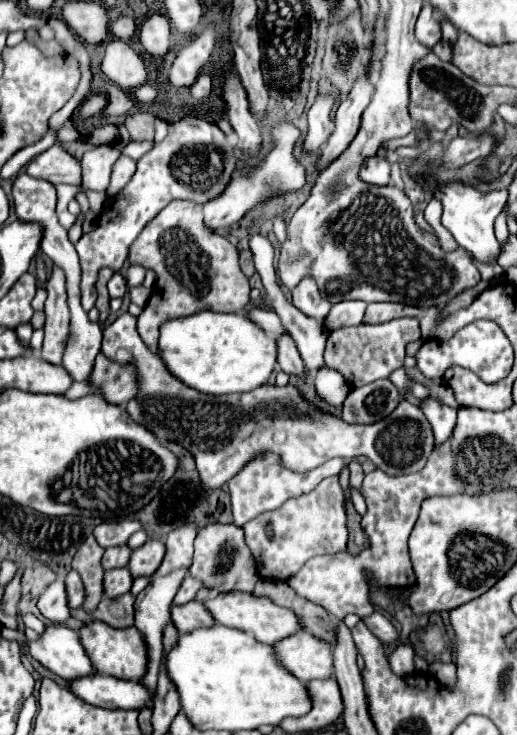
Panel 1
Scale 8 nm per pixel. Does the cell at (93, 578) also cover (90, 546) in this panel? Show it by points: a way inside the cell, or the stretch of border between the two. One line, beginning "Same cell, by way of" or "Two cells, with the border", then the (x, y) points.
Same cell, by way of (94, 562)

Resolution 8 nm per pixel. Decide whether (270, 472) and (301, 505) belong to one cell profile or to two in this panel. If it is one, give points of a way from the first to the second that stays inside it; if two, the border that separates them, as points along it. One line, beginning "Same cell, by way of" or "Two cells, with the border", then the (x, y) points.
Two cells, with the border (244, 524), (256, 519), (260, 514), (281, 508), (281, 505), (291, 497), (311, 492), (311, 489), (320, 484), (324, 478), (338, 475)

